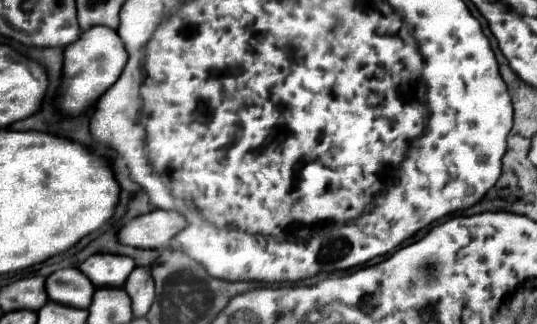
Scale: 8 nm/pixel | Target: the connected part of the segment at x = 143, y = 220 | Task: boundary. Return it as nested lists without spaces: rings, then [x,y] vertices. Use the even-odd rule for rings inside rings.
[[[152,210],[132,218],[118,234],[118,240],[136,248],[164,248],[186,228],[186,218],[174,210]]]

